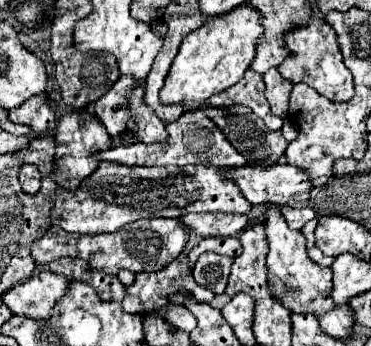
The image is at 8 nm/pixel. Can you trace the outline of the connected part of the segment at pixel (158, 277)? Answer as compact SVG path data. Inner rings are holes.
M180 255L176 261L172 261L172 265L168 265L166 269L160 269L156 273L136 273L136 279L132 285L126 287L126 297L122 299L122 309L128 313L150 313L154 309L160 309L164 305L170 303L170 295L174 295L178 289L186 289L194 295L196 301L210 301L214 297L214 293L210 289L200 287L194 277L192 277L192 269L188 267L188 255Z

